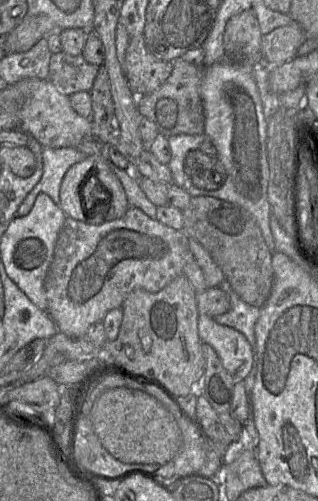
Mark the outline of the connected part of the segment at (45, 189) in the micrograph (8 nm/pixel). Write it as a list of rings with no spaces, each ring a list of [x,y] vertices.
[[[74,147],[43,148],[43,174],[40,181],[27,194],[16,211],[16,217],[27,215],[40,194],[49,196],[56,205],[60,205],[60,186],[68,169],[84,160],[86,154]]]

